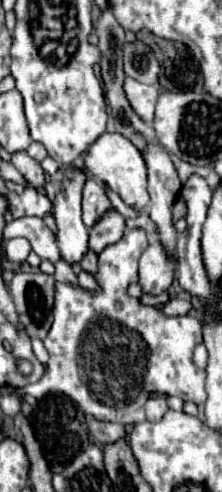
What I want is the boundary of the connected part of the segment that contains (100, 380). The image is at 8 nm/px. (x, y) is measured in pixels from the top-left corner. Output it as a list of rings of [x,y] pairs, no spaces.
[[[134,228],[134,230],[126,230],[124,236],[114,242],[112,246],[106,246],[100,254],[98,254],[98,272],[94,274],[94,280],[98,282],[98,288],[100,290],[86,290],[86,288],[80,288],[80,286],[70,286],[70,284],[62,284],[62,282],[56,282],[56,294],[54,294],[54,322],[52,322],[52,328],[48,332],[48,336],[44,338],[44,346],[46,350],[50,352],[50,360],[48,360],[48,370],[44,372],[44,376],[36,382],[36,384],[28,384],[20,390],[16,390],[20,396],[24,394],[30,394],[34,398],[42,398],[44,394],[48,392],[62,392],[66,396],[70,396],[82,410],[84,414],[90,414],[92,418],[96,420],[102,420],[102,422],[120,422],[120,424],[136,424],[136,422],[144,422],[144,402],[148,400],[150,394],[164,394],[164,396],[178,396],[182,398],[184,402],[194,402],[194,404],[204,404],[206,402],[206,390],[204,390],[204,382],[206,382],[206,372],[202,368],[198,368],[194,362],[192,362],[192,350],[196,344],[202,342],[202,324],[196,316],[166,316],[162,310],[154,308],[154,306],[146,306],[142,304],[138,298],[132,298],[128,294],[128,286],[132,282],[138,282],[138,258],[140,254],[146,250],[148,246],[148,240],[146,240],[146,232],[142,228]]]

